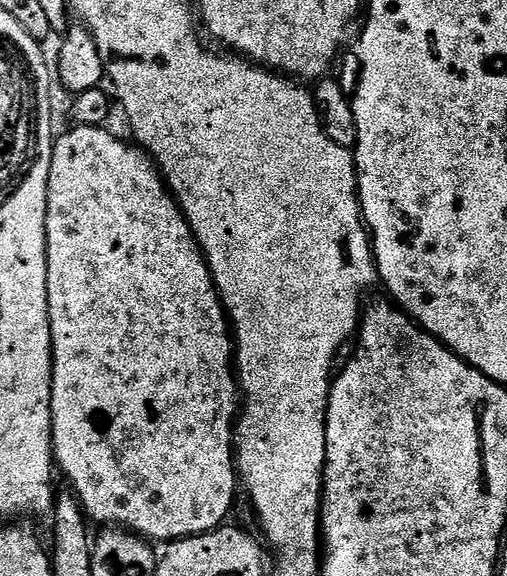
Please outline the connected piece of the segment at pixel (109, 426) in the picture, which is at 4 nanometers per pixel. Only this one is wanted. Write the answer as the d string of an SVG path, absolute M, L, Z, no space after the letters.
M76 125L69 133L64 133L60 138L55 138L52 150L52 166L48 172L48 214L46 215L46 239L48 240L48 314L52 324L52 452L57 466L64 468L71 488L84 506L84 512L93 522L100 527L123 527L145 539L153 542L164 541L171 543L186 537L196 537L200 533L211 533L213 529L221 528L236 501L236 485L238 489L238 470L234 460L234 426L238 420L238 406L242 401L242 390L238 384L238 373L234 368L234 334L228 315L224 311L224 302L220 300L220 293L212 273L208 269L208 261L204 258L196 237L184 217L180 205L172 196L157 164L148 156L143 148L135 144L127 145L119 141L109 130L104 127L86 127Z

